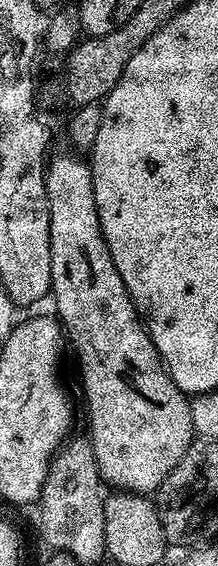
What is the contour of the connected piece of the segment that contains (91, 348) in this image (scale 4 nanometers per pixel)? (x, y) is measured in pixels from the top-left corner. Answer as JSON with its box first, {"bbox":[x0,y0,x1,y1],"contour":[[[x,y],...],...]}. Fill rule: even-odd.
{"bbox":[42,155,196,496],"contour":[[[54,155],[47,160],[48,168],[44,171],[42,182],[42,193],[48,198],[50,213],[50,295],[56,298],[55,314],[80,362],[80,383],[84,386],[84,399],[88,402],[87,434],[92,440],[100,476],[109,488],[151,496],[168,480],[174,465],[186,457],[186,449],[190,449],[196,435],[190,399],[168,376],[168,369],[154,341],[148,336],[148,328],[132,304],[130,293],[114,265],[114,257],[110,257],[110,249],[98,221],[91,166],[76,155]]]}

